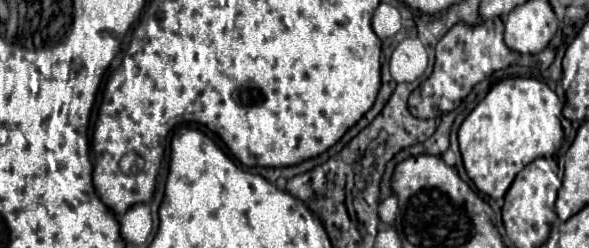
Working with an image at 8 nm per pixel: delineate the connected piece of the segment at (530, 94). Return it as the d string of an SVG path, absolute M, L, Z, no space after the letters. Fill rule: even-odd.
M506 78L494 84L458 130L464 168L474 186L498 200L526 164L554 154L564 139L560 123L563 106L556 92L538 78Z

